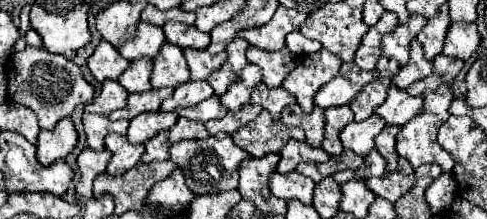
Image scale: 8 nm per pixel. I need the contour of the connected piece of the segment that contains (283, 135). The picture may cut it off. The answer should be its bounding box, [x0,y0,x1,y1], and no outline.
[233,110,305,158]

